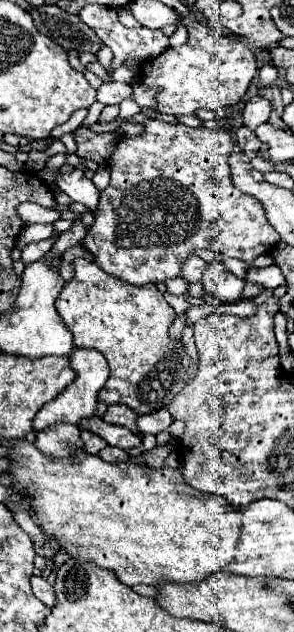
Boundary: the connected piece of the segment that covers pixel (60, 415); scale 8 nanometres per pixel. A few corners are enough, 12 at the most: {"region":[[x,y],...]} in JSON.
{"region":[[73,349],[77,377],[33,419],[41,431],[59,421],[77,425],[97,413],[109,377],[95,349]]}

